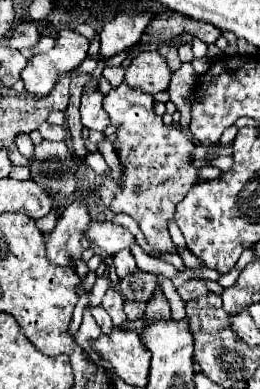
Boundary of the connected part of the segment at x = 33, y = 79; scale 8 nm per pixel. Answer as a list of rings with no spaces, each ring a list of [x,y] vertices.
[[[59,30],[55,36],[55,46],[45,52],[31,56],[21,72],[25,90],[35,96],[47,96],[55,86],[59,74],[75,70],[89,50],[89,40],[73,30]]]

